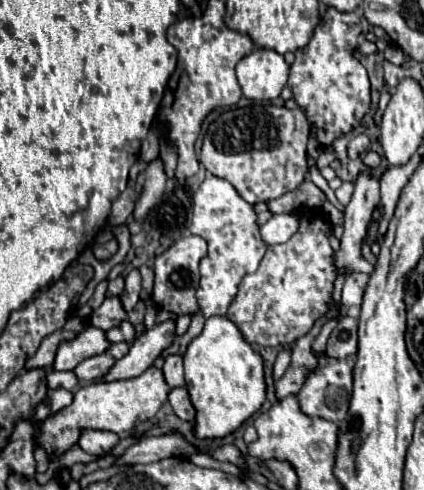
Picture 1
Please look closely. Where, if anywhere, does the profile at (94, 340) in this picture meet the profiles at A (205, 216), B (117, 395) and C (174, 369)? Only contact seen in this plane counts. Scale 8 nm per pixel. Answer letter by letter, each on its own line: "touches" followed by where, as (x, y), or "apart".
A: apart
B: apart
C: apart

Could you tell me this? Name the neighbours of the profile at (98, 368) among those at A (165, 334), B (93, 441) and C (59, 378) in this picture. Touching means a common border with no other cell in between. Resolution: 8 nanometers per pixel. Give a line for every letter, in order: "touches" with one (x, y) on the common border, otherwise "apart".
A: touches (115, 362)
B: apart
C: touches (77, 377)

